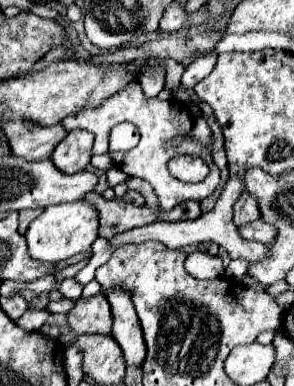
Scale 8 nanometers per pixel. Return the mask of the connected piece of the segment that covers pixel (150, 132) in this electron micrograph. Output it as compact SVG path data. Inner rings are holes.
M130 85L126 91L120 91L116 93L114 97L107 99L98 107L87 109L78 113L78 115L70 115L62 121L62 125L66 127L66 131L76 131L76 129L86 129L90 133L94 133L96 141L94 141L94 147L92 147L92 155L104 155L108 153L114 163L120 165L120 169L130 175L130 177L140 177L144 181L148 181L154 189L154 193L158 195L158 205L162 209L172 209L184 201L204 201L206 197L210 197L214 193L214 189L218 187L220 183L220 171L218 167L214 165L212 161L212 155L202 149L200 145L178 145L174 149L162 149L162 143L170 137L182 137L186 135L190 129L192 129L192 117L190 117L190 111L186 105L182 105L180 101L160 101L160 99L146 99L140 85ZM118 123L132 123L138 127L140 131L140 143L122 153L122 151L110 151L108 149L108 137L110 137L110 131L114 125ZM182 123L184 123L184 129L182 129ZM178 155L192 155L192 157L200 157L208 167L210 167L210 173L204 181L200 183L184 183L180 179L174 179L166 167L166 163L172 159L172 157L178 157Z

